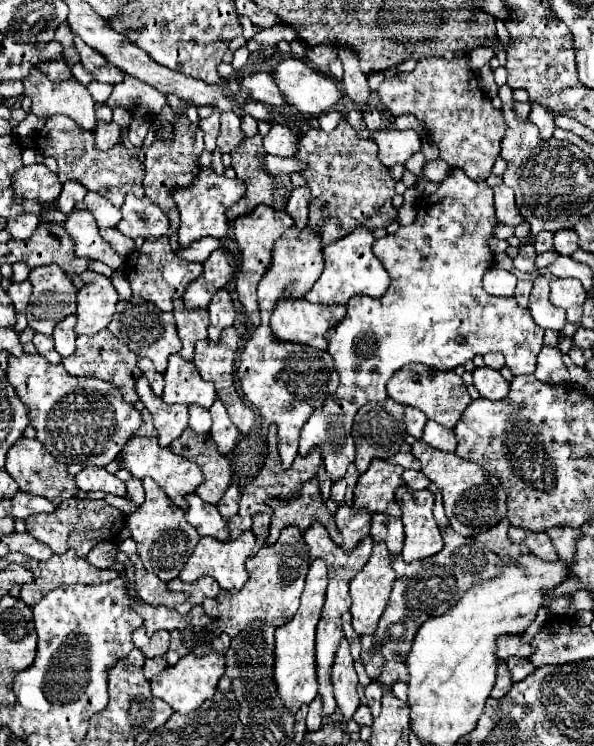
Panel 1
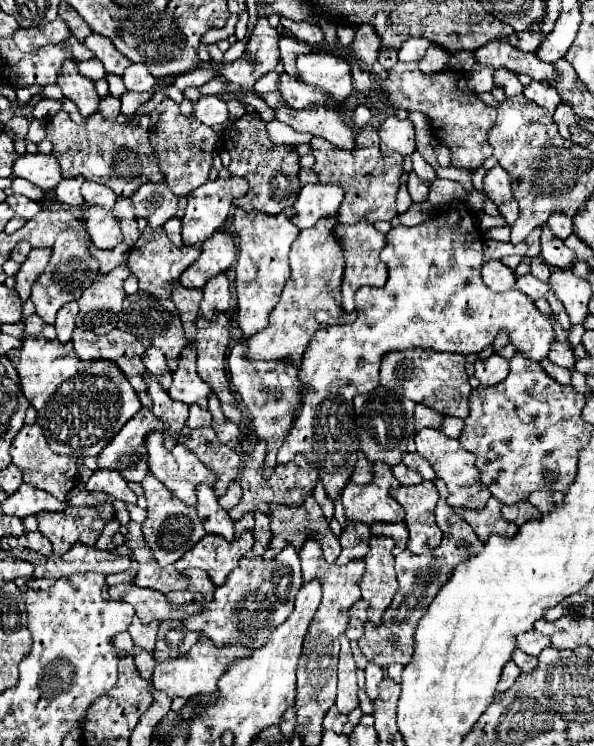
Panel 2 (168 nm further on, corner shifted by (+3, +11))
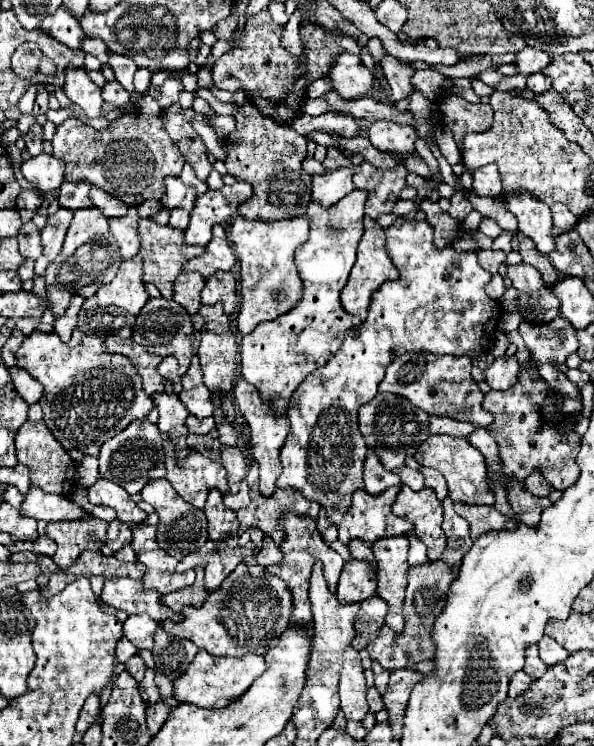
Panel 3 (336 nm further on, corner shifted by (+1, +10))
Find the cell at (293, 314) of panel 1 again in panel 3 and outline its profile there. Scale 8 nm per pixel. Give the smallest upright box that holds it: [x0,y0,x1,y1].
[242,188,368,416]

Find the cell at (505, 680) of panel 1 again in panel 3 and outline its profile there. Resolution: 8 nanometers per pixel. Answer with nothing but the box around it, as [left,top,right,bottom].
[508,670,534,698]

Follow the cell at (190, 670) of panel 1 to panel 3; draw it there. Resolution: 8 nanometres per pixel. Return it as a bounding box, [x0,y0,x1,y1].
[174,650,264,708]

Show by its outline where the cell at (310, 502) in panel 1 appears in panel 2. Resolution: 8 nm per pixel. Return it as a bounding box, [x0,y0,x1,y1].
[262,495,340,563]

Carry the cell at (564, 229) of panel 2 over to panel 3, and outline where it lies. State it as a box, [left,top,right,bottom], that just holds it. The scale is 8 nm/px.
[550,204,576,230]

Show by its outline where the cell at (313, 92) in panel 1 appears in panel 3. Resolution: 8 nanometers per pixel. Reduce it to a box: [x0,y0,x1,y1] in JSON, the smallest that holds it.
[328,52,380,100]

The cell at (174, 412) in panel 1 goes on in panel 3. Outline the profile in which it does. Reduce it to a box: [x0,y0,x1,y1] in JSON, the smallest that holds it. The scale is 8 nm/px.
[152,392,188,442]

